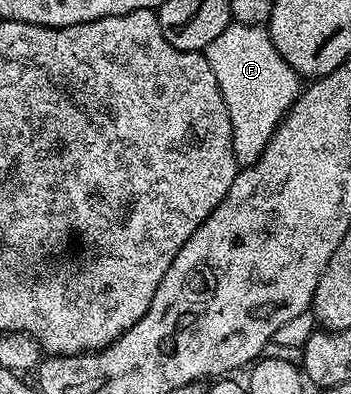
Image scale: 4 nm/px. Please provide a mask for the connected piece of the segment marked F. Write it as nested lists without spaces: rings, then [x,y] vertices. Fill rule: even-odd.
[[[230,24],[203,54],[210,63],[210,71],[214,71],[214,79],[218,79],[222,99],[228,108],[236,164],[240,167],[252,165],[262,151],[266,151],[281,119],[300,97],[302,78],[278,53],[264,25]]]

